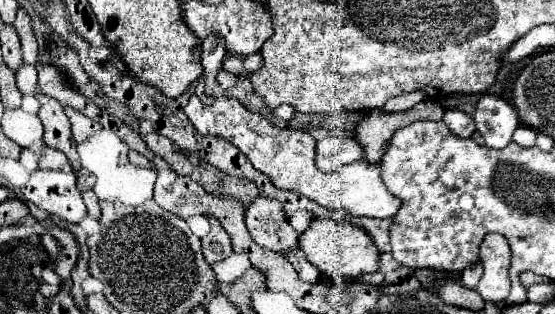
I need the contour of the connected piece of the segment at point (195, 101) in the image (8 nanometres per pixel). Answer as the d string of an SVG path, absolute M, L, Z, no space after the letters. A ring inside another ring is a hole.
M191 95L183 111L199 135L213 135L213 137L227 139L251 161L251 165L257 171L265 173L271 185L275 185L277 189L297 191L317 201L325 209L347 211L355 217L385 219L385 217L393 217L401 207L401 201L393 197L389 189L383 185L379 163L369 165L367 161L355 161L335 173L323 175L315 167L315 139L309 133L295 131L295 129L277 129L259 113L247 111L233 97L219 97L213 105L205 107L201 105L197 95Z

